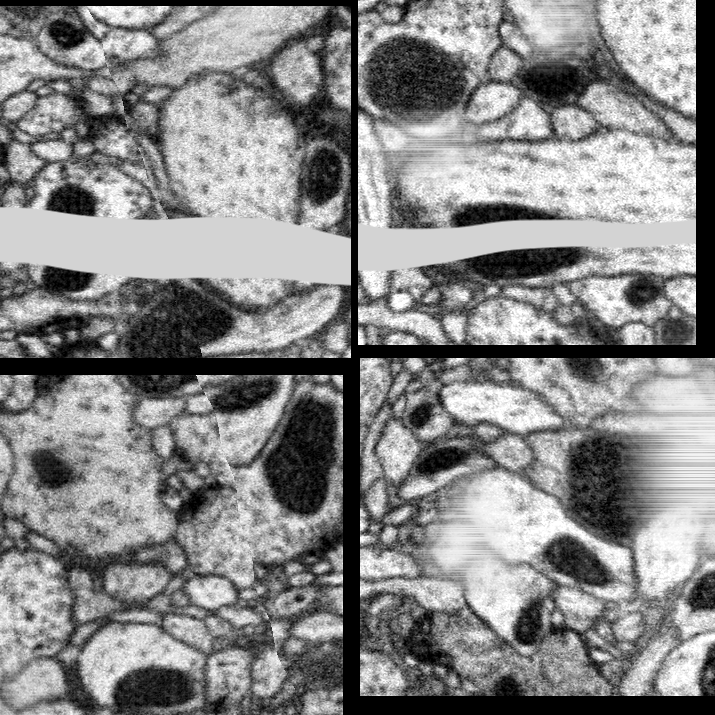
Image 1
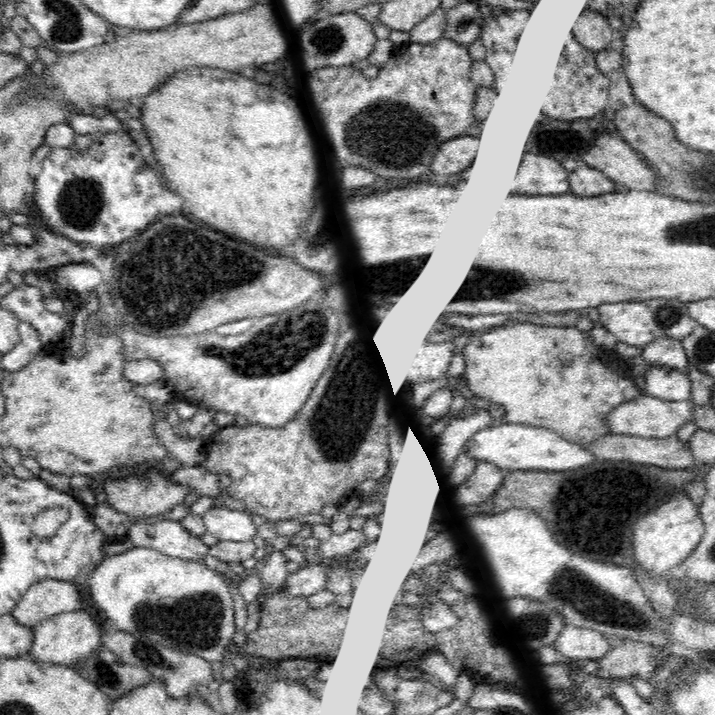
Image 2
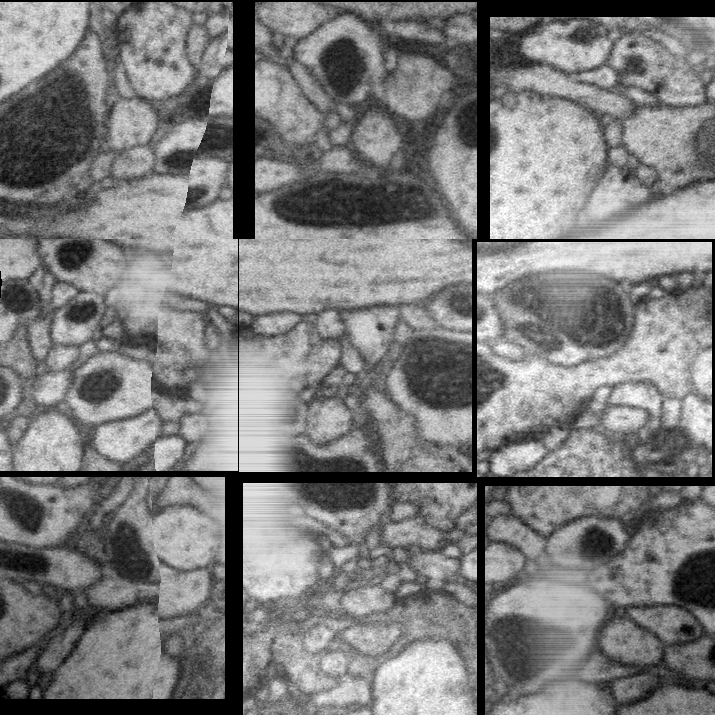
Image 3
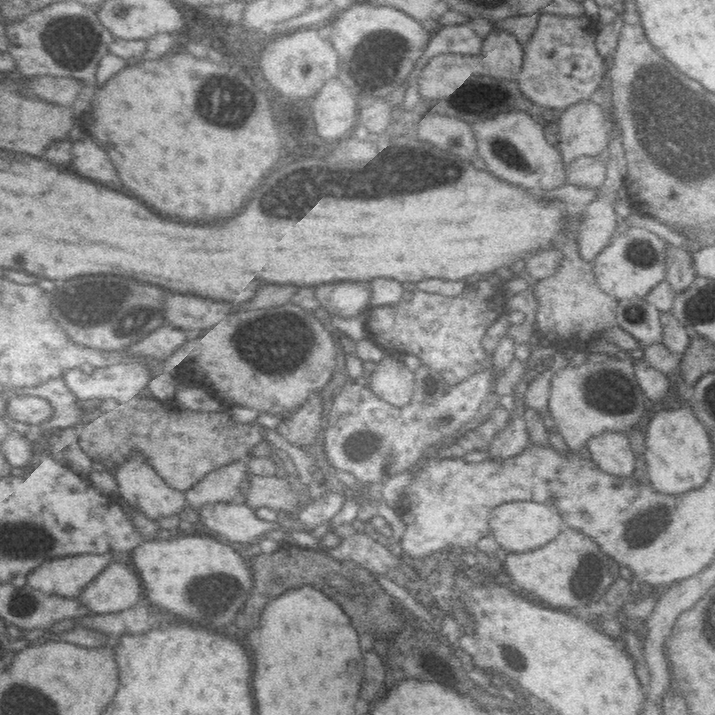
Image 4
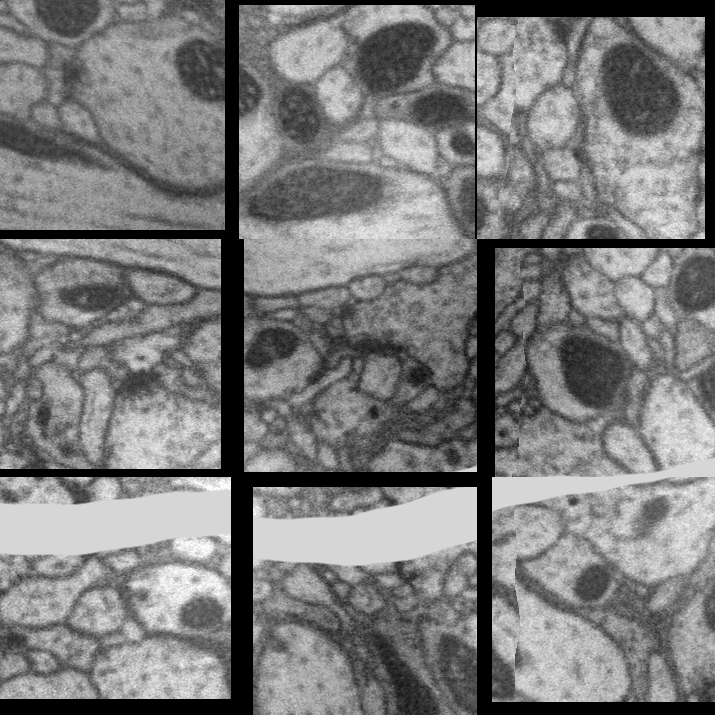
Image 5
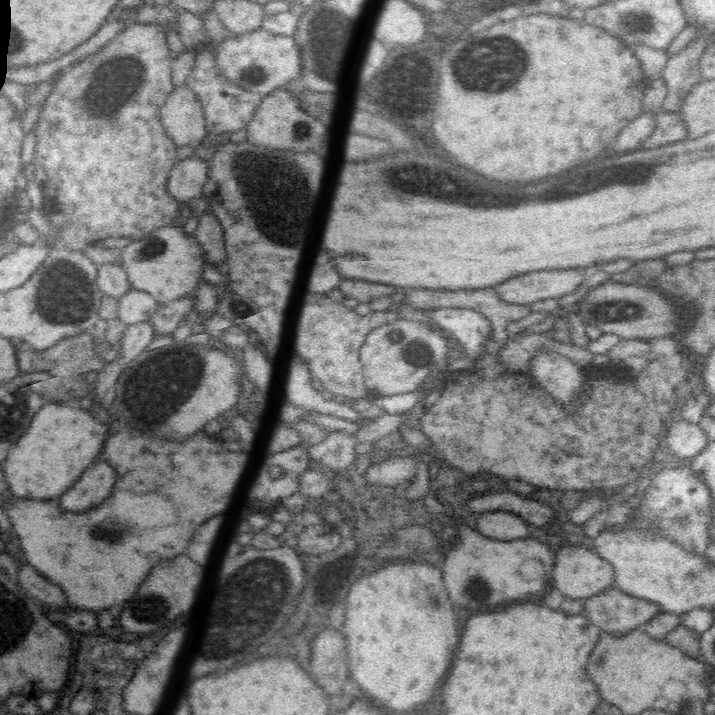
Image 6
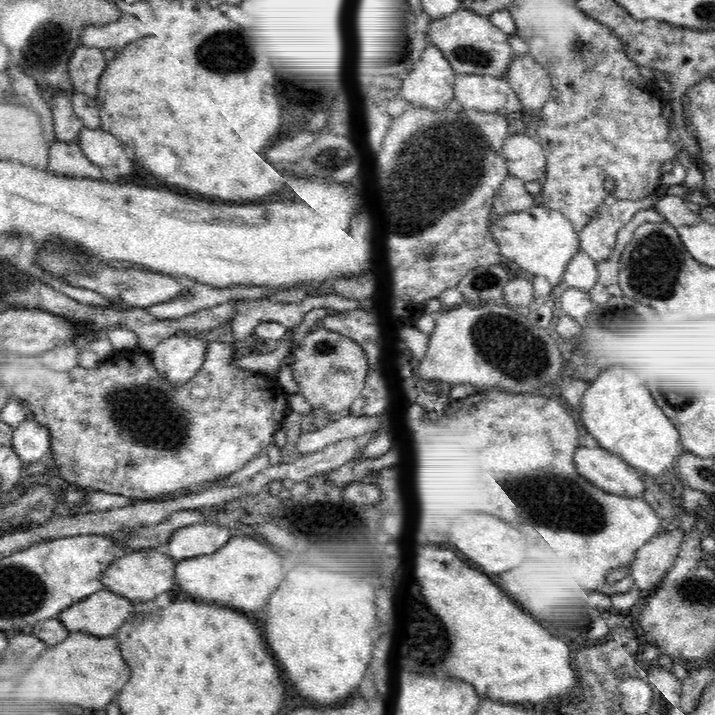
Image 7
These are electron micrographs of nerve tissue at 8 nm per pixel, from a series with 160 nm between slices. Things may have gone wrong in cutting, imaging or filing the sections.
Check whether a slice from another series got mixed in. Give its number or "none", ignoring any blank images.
none

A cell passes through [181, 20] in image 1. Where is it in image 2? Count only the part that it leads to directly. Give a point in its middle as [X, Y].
[209, 7]

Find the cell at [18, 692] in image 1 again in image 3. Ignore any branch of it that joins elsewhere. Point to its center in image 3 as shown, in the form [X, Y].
[672, 625]

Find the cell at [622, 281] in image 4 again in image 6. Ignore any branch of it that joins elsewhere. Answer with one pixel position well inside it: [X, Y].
[166, 264]

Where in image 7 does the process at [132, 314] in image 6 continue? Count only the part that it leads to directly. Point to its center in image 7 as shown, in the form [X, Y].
[582, 272]

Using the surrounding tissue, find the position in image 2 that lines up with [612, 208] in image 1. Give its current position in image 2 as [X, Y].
[640, 259]

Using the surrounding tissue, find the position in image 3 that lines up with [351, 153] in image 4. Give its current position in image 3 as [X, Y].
[364, 161]

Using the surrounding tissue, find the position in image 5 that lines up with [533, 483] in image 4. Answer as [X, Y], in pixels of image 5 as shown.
[536, 467]

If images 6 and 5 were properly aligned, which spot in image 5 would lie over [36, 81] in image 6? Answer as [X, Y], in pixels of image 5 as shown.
[692, 61]

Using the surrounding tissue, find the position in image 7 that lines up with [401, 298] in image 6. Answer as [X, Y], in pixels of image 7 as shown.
[328, 314]

